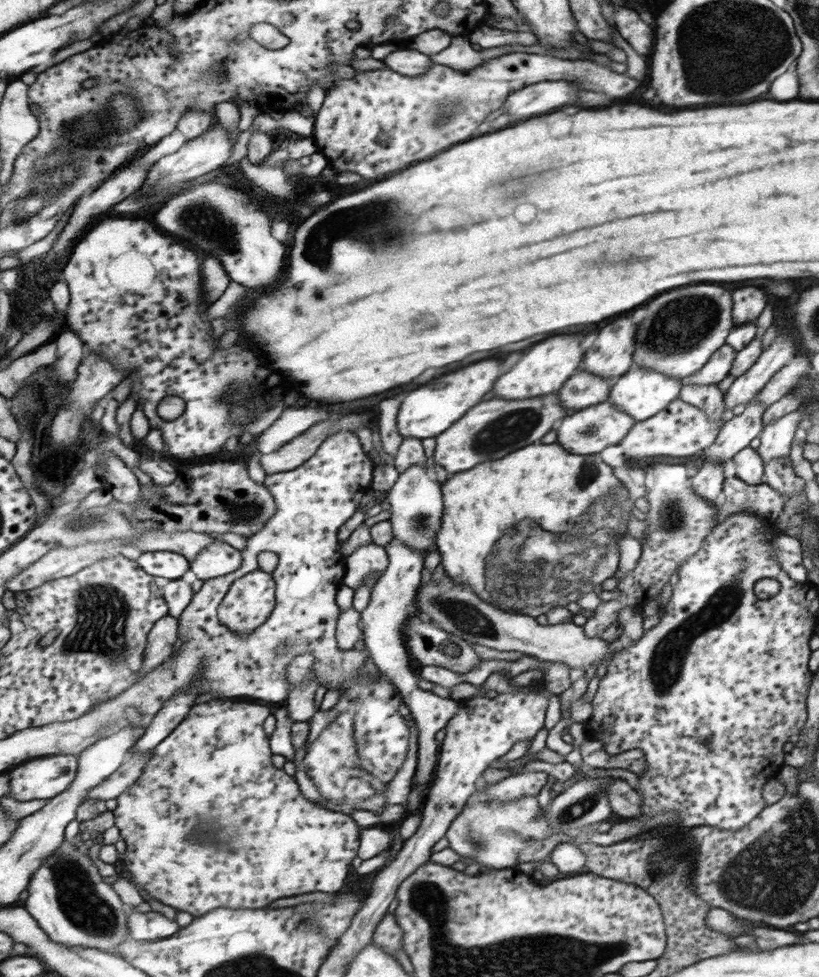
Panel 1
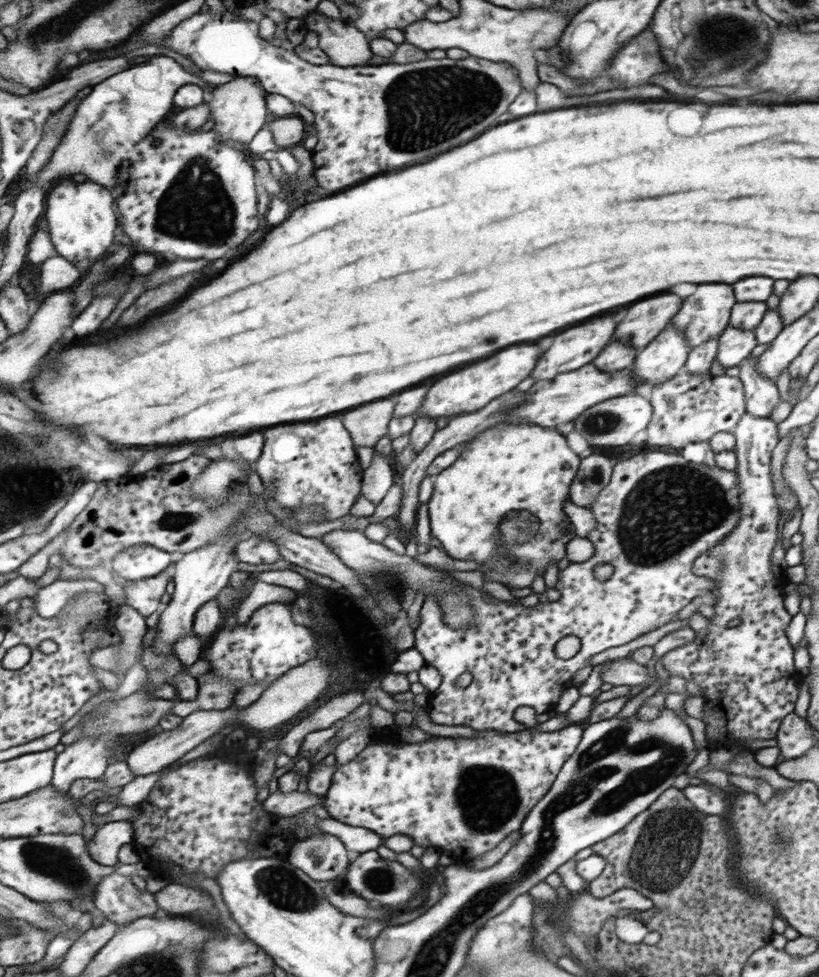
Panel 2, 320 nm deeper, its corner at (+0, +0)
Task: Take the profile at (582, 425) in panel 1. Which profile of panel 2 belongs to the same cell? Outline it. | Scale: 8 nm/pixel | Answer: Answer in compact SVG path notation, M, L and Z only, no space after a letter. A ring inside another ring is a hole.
M633 392L633 396L623 395L608 398L607 401L601 401L591 408L585 409L579 417L573 420L572 430L585 438L589 446L621 446L621 442L625 446L639 430L643 430L650 424L649 418L652 418L649 402L641 396L637 396L637 392Z

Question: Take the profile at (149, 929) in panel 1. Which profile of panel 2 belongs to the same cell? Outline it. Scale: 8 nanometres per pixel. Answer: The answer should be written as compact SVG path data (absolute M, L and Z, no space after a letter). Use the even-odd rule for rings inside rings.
M109 874L97 887L94 904L121 928L143 917L159 917L164 913L157 906L155 896L140 889L131 877Z

